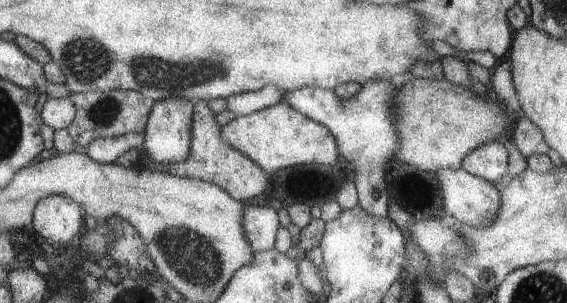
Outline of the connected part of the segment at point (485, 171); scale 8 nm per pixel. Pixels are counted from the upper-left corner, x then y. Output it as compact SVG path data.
M500 142L482 143L482 146L474 147L474 150L462 159L461 169L494 184L504 176L506 155L508 153Z

